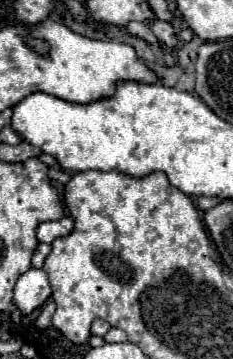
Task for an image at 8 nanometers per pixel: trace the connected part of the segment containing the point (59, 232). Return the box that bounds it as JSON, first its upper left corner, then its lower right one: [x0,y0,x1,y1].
[38,217,74,243]

